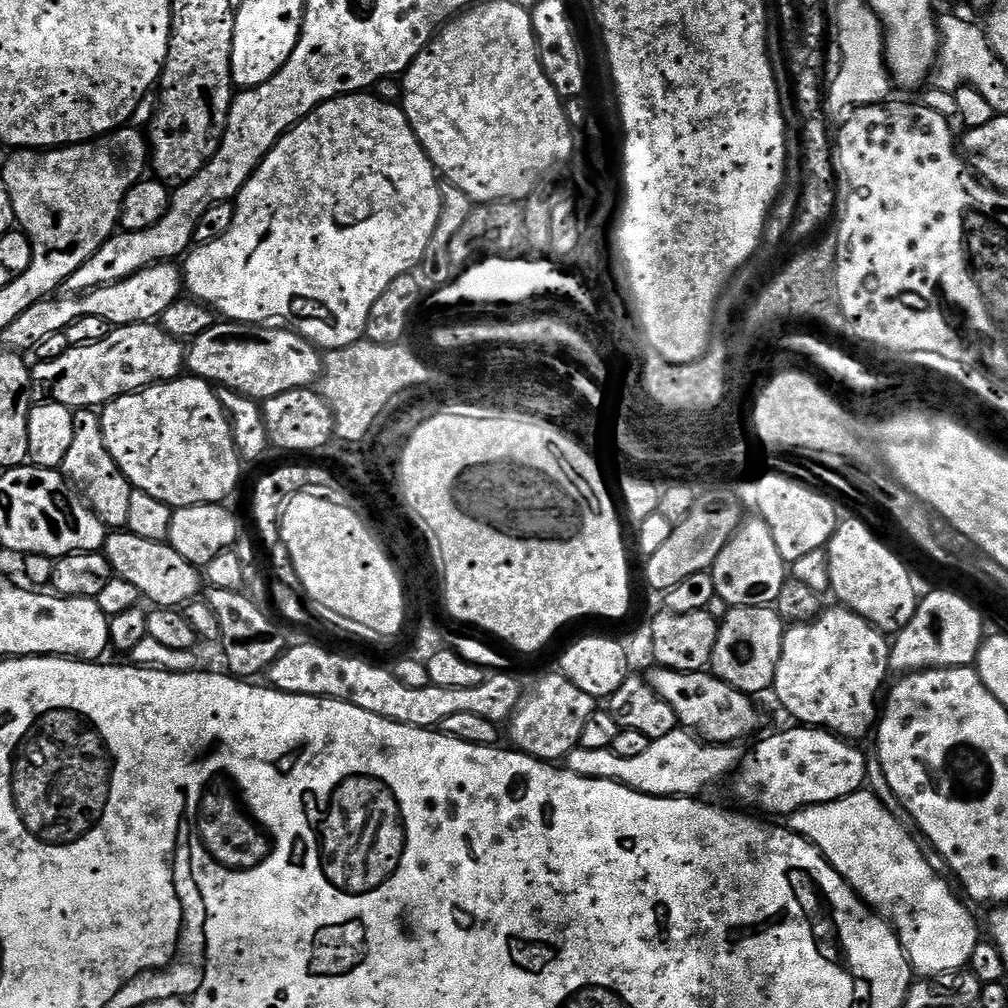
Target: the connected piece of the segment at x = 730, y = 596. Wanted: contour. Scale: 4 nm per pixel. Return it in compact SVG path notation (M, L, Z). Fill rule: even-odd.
M759 518L745 519L740 529L726 542L722 554L712 563L710 569L712 581L716 587L716 595L726 598L728 605L734 608L762 608L775 605L778 594L782 594L782 586L786 579L786 562L782 554L778 554L778 546L774 546L774 534L770 534L770 526Z

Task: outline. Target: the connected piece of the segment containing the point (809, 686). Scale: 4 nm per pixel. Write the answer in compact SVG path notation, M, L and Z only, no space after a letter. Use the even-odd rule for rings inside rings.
M843 606L825 607L820 615L805 624L791 625L784 633L782 654L778 658L778 670L774 693L776 700L793 716L795 723L810 728L822 728L849 742L860 742L878 723L876 695L885 687L884 679L890 676L888 654L890 640L880 629L874 628L866 618Z

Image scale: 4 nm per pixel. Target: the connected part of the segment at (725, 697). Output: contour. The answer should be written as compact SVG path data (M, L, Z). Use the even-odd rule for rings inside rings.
M653 667L652 673L647 673L648 685L656 691L663 700L670 702L670 710L674 710L679 727L700 737L709 744L730 744L735 745L736 740L744 740L747 736L755 737L756 731L760 728L760 712L751 695L747 692L740 692L734 686L722 682L711 671L702 672L679 672L669 668Z

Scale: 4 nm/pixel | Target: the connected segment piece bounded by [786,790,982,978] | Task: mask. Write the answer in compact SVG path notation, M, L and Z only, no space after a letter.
M861 790L850 794L846 798L841 800L835 800L834 802L826 802L825 804L819 804L818 806L810 806L809 808L803 808L800 812L793 812L791 816L787 817L786 826L794 834L798 834L802 838L806 838L812 845L818 849L820 853L826 858L826 862L830 866L834 866L834 870L838 874L842 874L844 879L853 890L858 893L861 900L868 905L872 911L877 912L883 920L887 920L893 928L896 929L896 937L902 942L902 950L906 955L908 955L908 961L912 967L913 973L920 978L939 978L942 976L947 976L953 972L963 972L969 967L972 963L972 955L974 954L974 946L978 946L982 942L982 936L980 936L980 928L976 925L976 920L972 917L972 912L967 908L969 905L965 903L959 895L958 897L952 893L952 888L939 876L938 873L932 869L932 864L930 861L924 857L924 852L922 849L916 845L917 837L915 835L908 836L906 829L900 825L900 820L875 796L874 793L868 792L869 790Z

